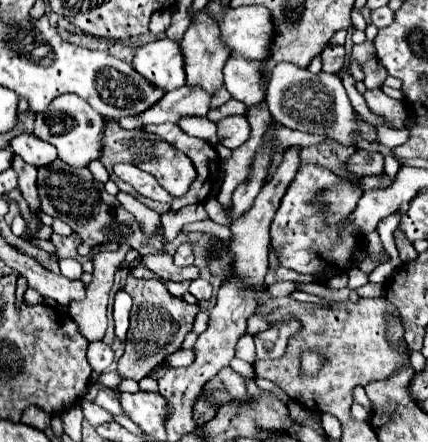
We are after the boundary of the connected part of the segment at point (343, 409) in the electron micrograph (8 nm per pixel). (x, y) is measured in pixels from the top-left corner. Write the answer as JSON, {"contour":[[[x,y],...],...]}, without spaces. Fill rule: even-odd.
{"contour":[[[261,288],[257,294],[257,302],[265,302],[261,314],[267,316],[271,322],[289,316],[297,316],[303,322],[303,330],[289,338],[287,354],[283,354],[279,360],[261,360],[253,364],[257,376],[275,382],[307,410],[335,414],[343,426],[349,424],[349,408],[353,404],[355,386],[387,380],[409,364],[407,344],[391,344],[387,340],[387,318],[399,318],[397,306],[389,304],[387,298],[359,298],[357,302],[347,300],[329,302],[329,306],[317,306],[309,302],[295,302],[293,298],[267,298]],[[305,348],[317,350],[327,358],[317,376],[303,376],[297,370],[299,354]]]}

